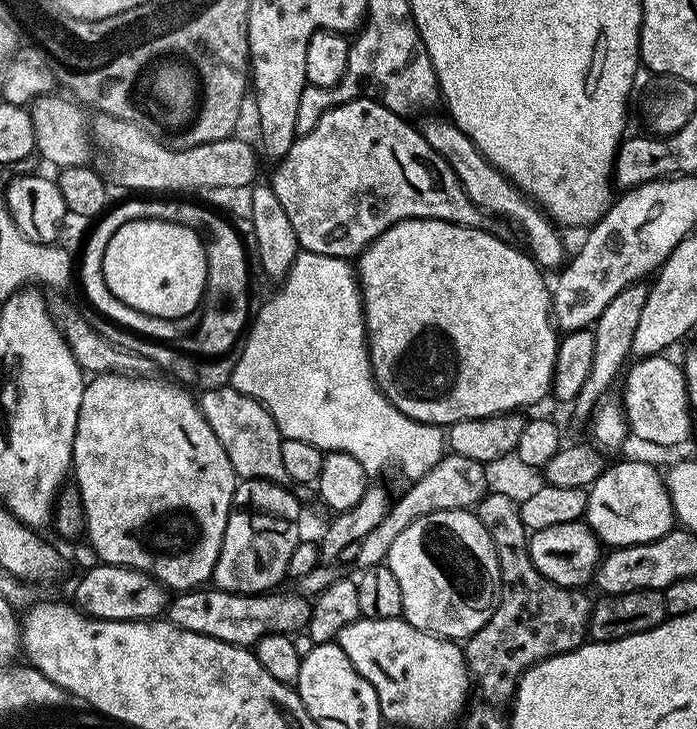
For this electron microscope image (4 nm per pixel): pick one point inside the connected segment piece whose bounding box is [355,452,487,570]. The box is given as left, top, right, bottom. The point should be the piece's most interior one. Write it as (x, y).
(454, 482)

